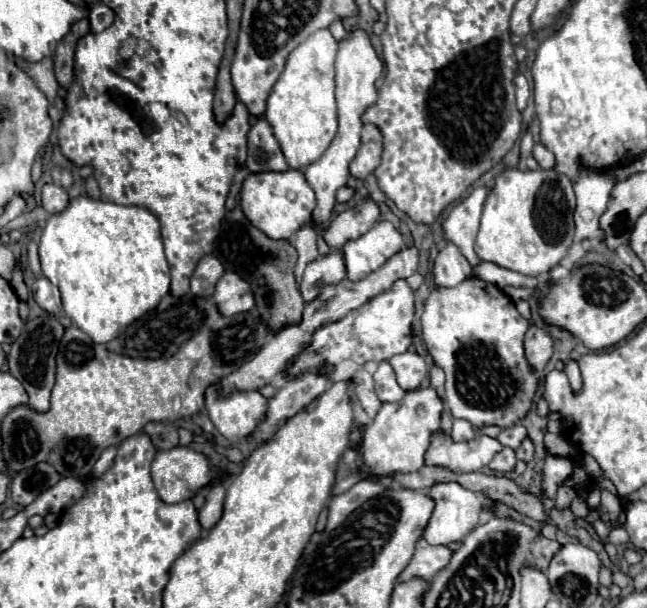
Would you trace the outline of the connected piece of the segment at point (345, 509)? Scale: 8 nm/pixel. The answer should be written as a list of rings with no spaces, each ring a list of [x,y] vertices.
[[[363,479],[357,485],[353,485],[349,491],[333,495],[329,501],[329,519],[325,525],[325,531],[333,531],[335,527],[339,527],[351,511],[355,511],[361,503],[365,503],[365,499],[371,499],[373,495],[379,495],[383,491],[383,485],[377,481],[369,481]]]

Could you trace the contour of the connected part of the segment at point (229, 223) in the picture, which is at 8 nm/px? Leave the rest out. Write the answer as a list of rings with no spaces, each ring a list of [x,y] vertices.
[[[237,205],[235,209],[225,213],[223,231],[215,241],[213,255],[221,259],[227,271],[237,271],[253,287],[253,295],[257,299],[257,311],[261,313],[261,319],[265,319],[265,325],[271,331],[277,331],[289,323],[299,323],[305,301],[293,277],[297,251],[289,241],[269,239],[263,231],[251,225],[251,221],[243,215],[241,207]]]

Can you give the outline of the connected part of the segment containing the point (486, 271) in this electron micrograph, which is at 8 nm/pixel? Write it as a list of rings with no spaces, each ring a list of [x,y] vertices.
[[[483,261],[475,271],[473,271],[477,277],[497,285],[497,287],[507,287],[507,285],[513,285],[513,287],[537,287],[537,279],[535,277],[527,277],[527,275],[519,275],[515,271],[509,271],[509,269],[503,269],[495,263],[487,263]]]

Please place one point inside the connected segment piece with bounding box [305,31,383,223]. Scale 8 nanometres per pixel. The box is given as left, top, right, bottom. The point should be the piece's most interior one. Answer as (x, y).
(358, 67)

